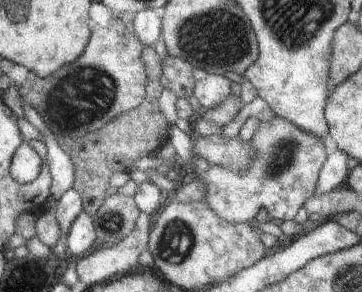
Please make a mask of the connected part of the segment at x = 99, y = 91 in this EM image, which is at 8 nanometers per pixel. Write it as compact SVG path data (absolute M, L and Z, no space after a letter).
M114 23L110 27L96 27L94 37L90 38L89 45L85 47L80 57L61 67L56 73L42 78L34 72L30 72L26 83L22 83L17 90L24 102L28 102L39 111L44 123L53 131L57 138L78 140L86 134L98 131L111 119L118 115L132 111L141 105L146 99L148 83L148 69L146 69L141 55L144 45L134 35L132 27L126 23Z

